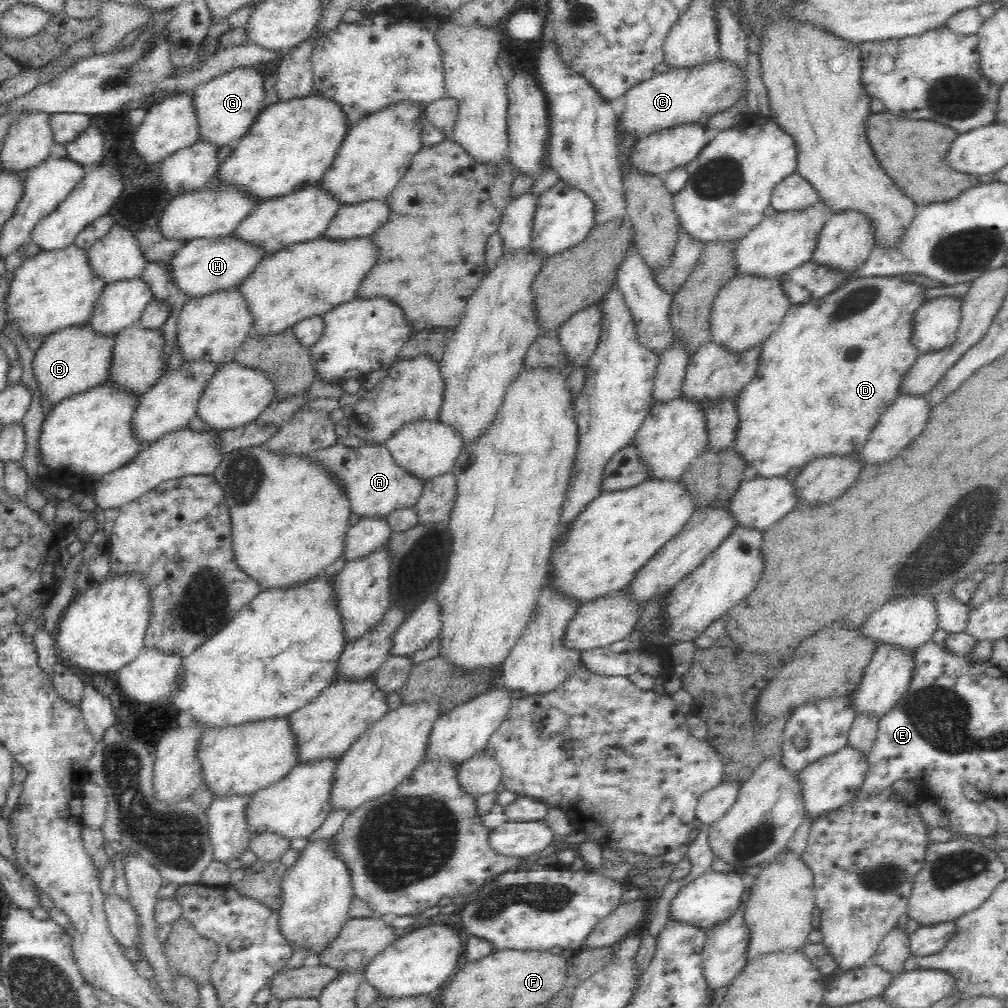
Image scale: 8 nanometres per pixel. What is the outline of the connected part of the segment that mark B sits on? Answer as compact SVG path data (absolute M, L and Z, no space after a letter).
M68 325L56 329L42 340L42 345L35 352L32 361L34 376L38 382L41 396L45 396L52 406L64 397L75 392L102 384L110 378L112 350L116 344L116 333L98 333L92 325Z

